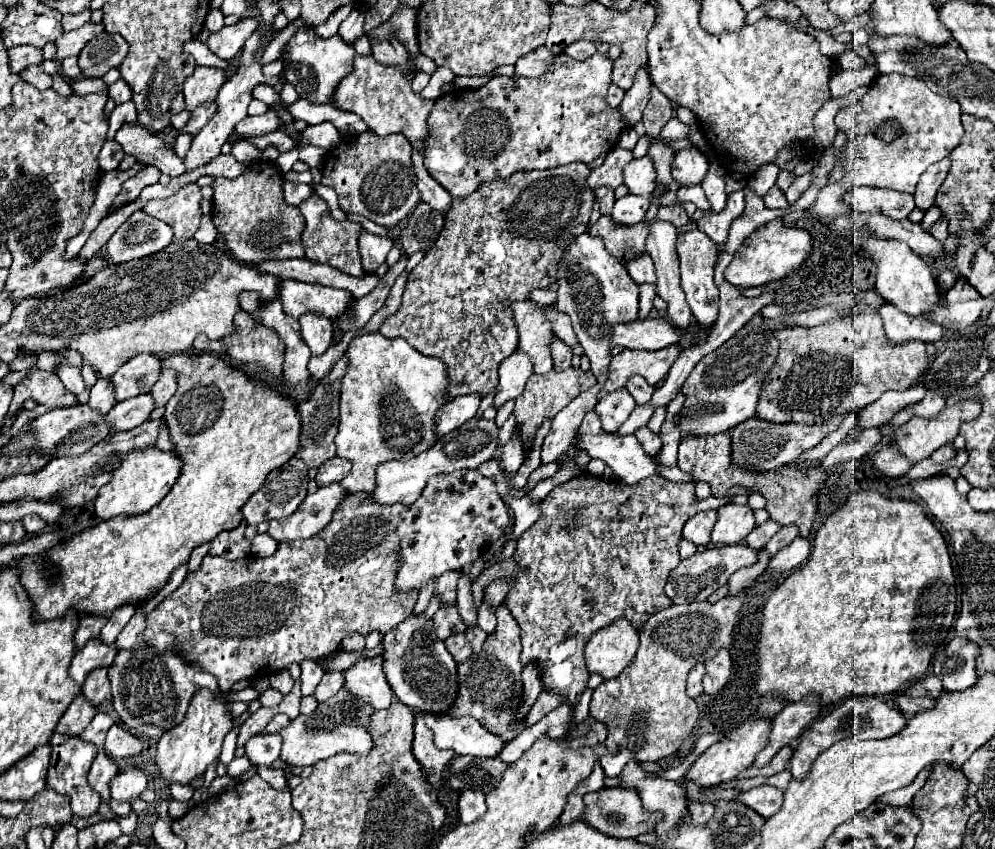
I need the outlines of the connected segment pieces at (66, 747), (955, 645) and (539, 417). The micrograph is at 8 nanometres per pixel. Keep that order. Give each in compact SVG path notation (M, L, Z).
M57 733L51 737L51 747L53 747L53 755L51 755L51 767L47 775L47 785L71 797L71 809L75 817L91 819L99 811L99 805L101 805L99 795L87 785L87 773L97 755L97 747L93 743L83 741L81 737L67 737L67 735L57 735Z
M953 637L933 659L933 673L943 681L945 693L965 691L977 681L975 659L979 647L963 637Z
M567 367L563 371L551 369L547 375L531 375L529 377L523 395L519 399L515 399L515 409L513 409L513 415L517 419L517 427L521 429L527 453L533 449L535 435L537 435L539 427L543 425L543 421L547 421L549 417L555 417L571 399L575 399L575 395L591 389L595 385L595 381L597 381L595 373L583 371L577 367Z

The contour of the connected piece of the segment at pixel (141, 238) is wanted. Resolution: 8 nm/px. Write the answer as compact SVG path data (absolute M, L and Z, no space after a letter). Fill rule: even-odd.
M135 211L107 241L107 259L111 263L127 263L153 255L171 243L173 231L167 223Z

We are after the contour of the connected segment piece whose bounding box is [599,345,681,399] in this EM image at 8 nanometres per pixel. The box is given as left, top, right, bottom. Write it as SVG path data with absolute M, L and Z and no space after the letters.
M671 345L663 347L659 351L621 351L611 357L609 369L607 369L607 381L603 383L599 391L599 399L603 395L609 395L611 391L619 391L621 387L627 387L627 381L633 375L641 375L649 385L657 385L665 379L669 373L673 361L677 359L681 347Z

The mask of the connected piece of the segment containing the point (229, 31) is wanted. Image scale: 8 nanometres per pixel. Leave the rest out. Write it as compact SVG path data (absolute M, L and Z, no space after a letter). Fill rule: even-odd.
M243 17L239 23L231 25L231 27L223 27L217 33L211 33L205 41L205 45L221 59L233 59L241 49L243 43L253 35L253 31L257 29L257 19L255 17Z

